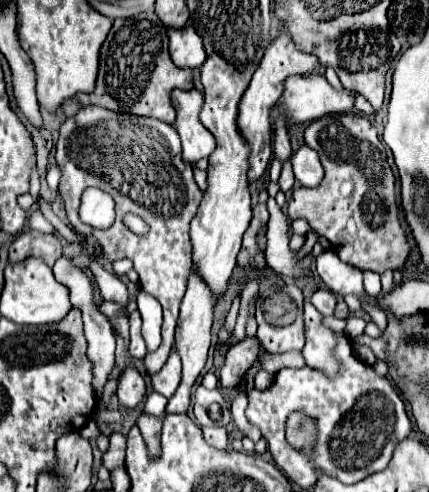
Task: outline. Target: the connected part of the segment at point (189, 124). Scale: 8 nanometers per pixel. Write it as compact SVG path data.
M173 90L171 92L173 108L177 110L175 130L183 142L183 160L195 164L201 158L207 158L215 150L215 138L201 126L199 112L203 106L203 96L193 90Z

